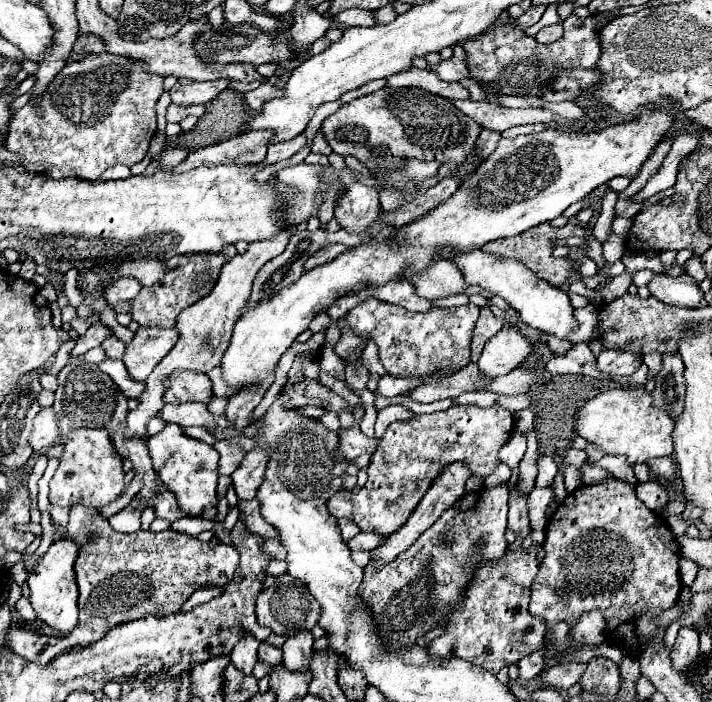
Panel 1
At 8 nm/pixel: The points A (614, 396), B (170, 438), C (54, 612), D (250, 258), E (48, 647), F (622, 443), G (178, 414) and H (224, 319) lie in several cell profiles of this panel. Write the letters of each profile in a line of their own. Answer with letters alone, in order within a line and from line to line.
A F
B
C
D H
E
G

